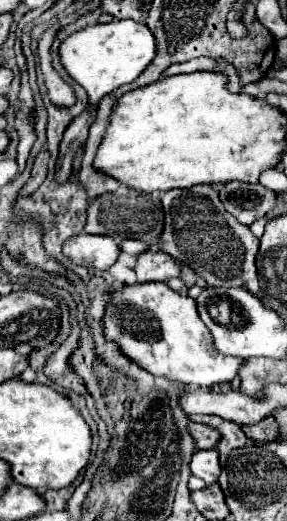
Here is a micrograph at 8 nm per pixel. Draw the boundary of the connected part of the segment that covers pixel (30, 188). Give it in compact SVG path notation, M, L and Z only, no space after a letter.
M40 151L36 161L34 161L34 169L32 169L32 177L30 181L26 183L26 187L22 189L22 195L28 195L28 193L34 193L46 179L48 175L48 159L50 159L50 151Z

